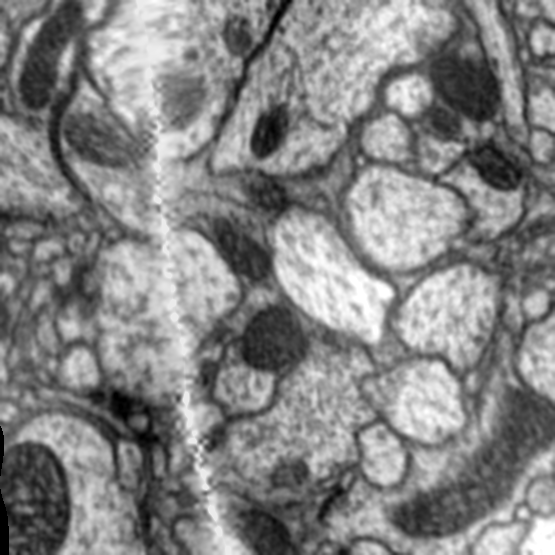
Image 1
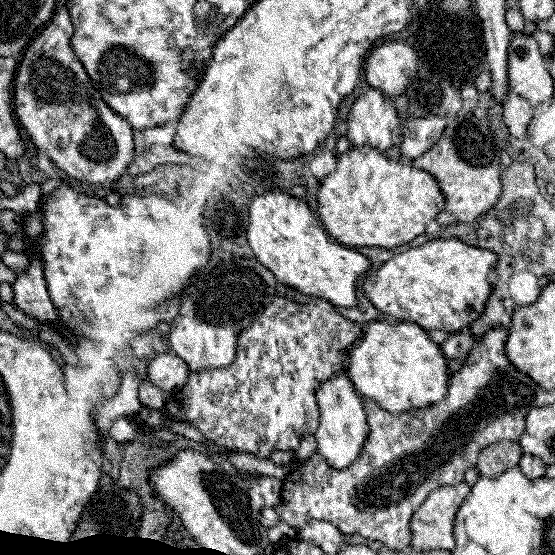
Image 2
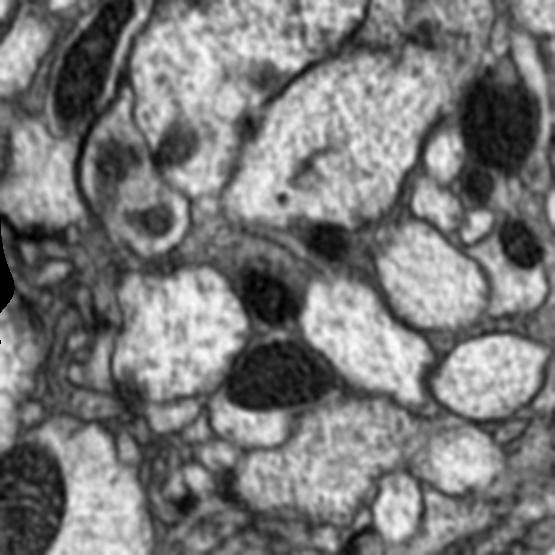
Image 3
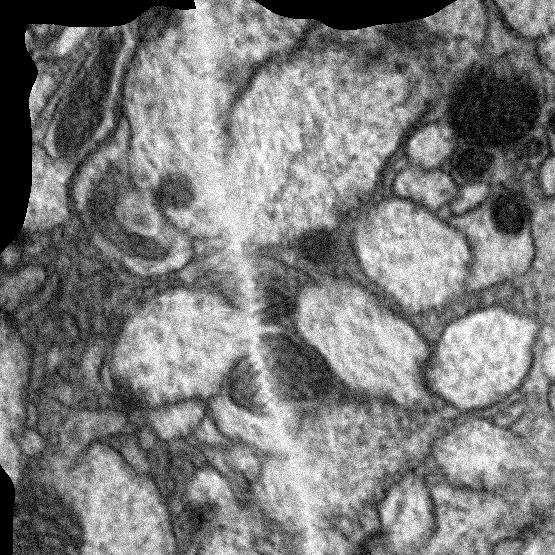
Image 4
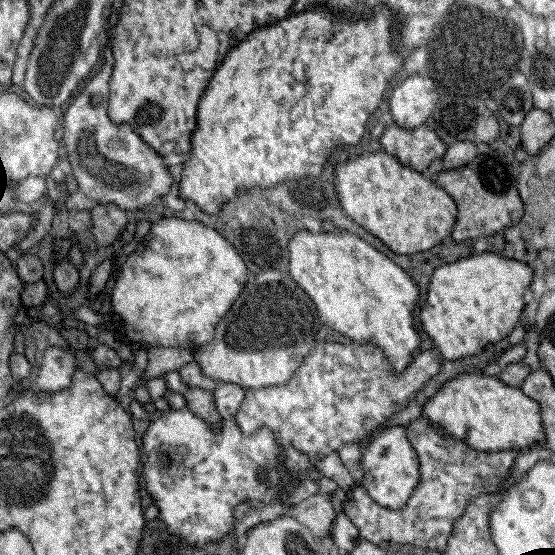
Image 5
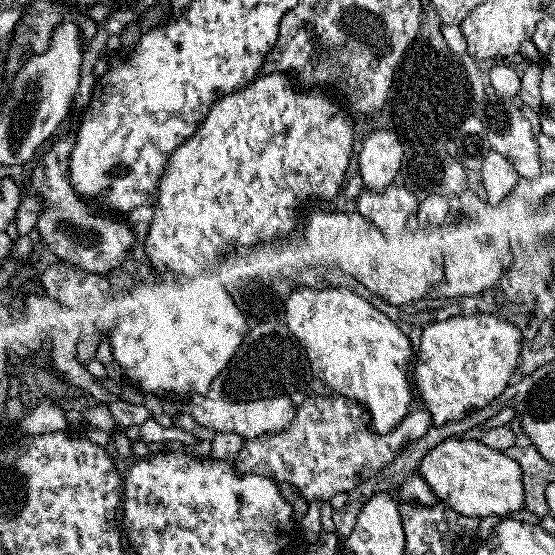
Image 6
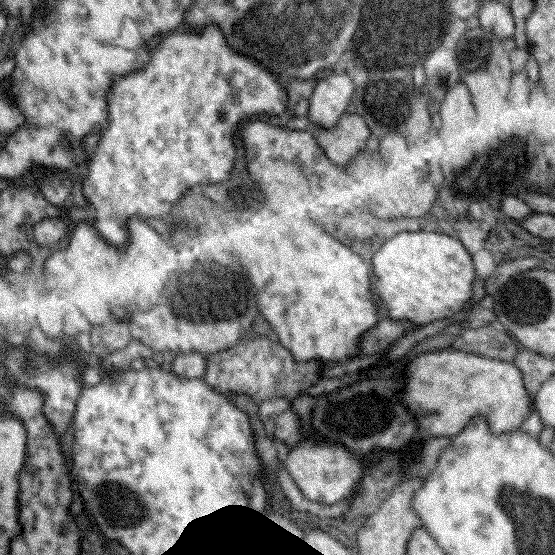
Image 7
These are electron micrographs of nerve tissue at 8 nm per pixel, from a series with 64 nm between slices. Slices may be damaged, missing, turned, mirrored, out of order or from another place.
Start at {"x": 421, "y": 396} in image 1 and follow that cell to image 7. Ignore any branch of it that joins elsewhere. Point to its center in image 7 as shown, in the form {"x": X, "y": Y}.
{"x": 451, "y": 387}

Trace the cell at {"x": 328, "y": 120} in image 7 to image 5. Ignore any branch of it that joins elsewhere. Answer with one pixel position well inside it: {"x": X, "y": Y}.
{"x": 417, "y": 97}

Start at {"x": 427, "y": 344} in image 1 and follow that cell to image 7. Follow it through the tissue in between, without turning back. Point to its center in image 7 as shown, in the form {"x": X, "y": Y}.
{"x": 424, "y": 274}

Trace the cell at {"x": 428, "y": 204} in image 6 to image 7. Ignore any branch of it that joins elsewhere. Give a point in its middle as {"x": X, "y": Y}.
{"x": 394, "y": 149}

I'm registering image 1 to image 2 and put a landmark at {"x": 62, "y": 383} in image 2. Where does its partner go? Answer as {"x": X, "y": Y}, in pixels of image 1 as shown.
{"x": 113, "y": 453}

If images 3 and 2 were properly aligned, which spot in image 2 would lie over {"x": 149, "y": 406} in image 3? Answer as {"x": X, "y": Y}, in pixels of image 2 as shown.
{"x": 100, "y": 332}

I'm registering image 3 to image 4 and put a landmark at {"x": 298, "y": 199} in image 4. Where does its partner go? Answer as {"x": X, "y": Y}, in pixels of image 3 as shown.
{"x": 315, "y": 190}

